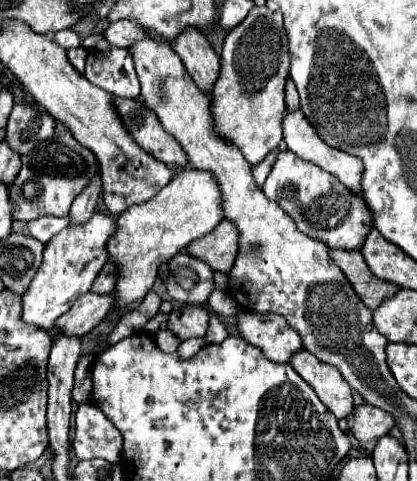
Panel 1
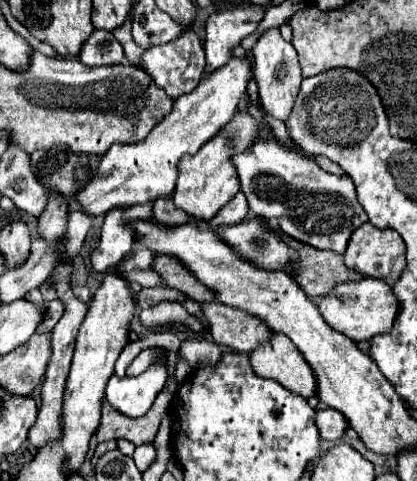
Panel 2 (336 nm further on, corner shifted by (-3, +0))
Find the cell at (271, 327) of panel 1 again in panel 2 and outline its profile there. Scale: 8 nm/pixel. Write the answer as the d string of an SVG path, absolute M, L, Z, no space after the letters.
M221 302L203 304L203 316L211 326L213 340L235 352L253 352L273 336L263 320Z

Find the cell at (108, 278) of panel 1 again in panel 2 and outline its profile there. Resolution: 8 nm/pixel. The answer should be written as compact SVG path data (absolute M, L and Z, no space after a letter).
M53 300L49 302L49 308L47 308L47 316L43 320L43 330L53 330L53 326L59 322L59 318L63 316L63 302L61 300Z

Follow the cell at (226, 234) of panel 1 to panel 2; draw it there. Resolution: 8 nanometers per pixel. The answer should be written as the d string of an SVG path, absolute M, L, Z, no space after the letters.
M157 254L155 256L155 270L163 276L167 286L185 292L189 298L193 298L197 302L215 300L215 292L211 292L211 288L207 288L203 282L199 282L183 264L179 264L177 258Z

